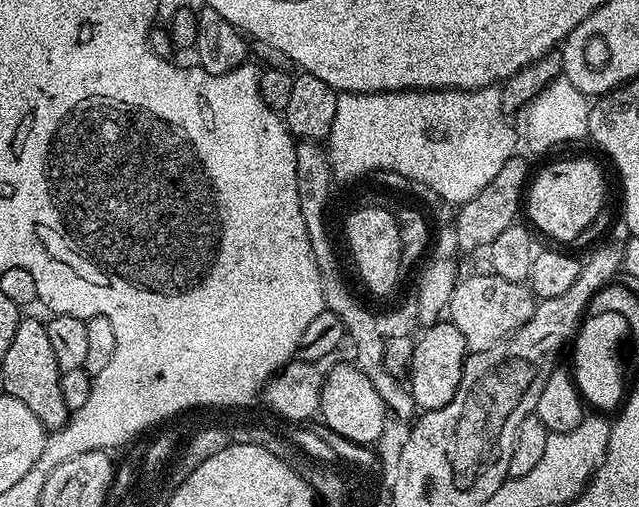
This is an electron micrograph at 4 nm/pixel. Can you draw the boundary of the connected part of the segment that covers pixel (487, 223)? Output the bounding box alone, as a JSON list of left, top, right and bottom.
[456,155,529,253]

